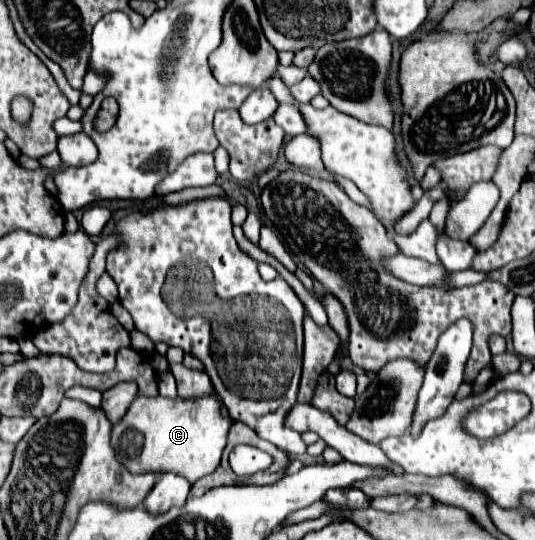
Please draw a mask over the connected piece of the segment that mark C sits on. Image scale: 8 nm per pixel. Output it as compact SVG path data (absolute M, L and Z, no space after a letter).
M213 394L189 400L179 396L137 396L133 406L129 406L129 414L125 414L125 420L113 426L111 442L117 458L129 472L177 472L193 484L219 466L229 428L231 418L221 414L221 402Z

